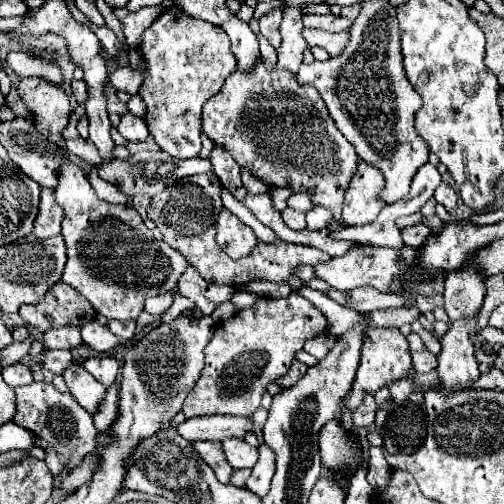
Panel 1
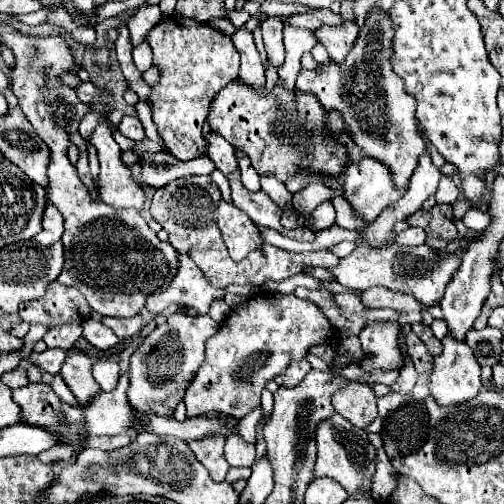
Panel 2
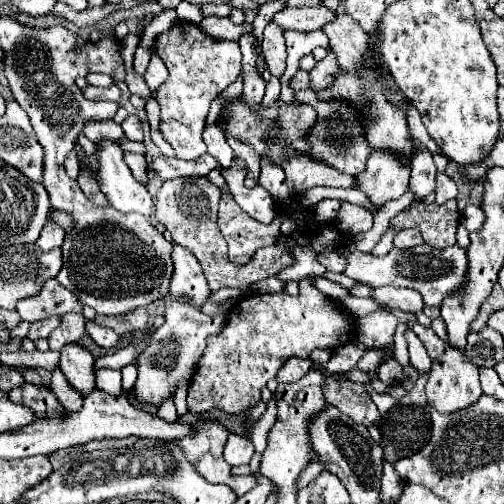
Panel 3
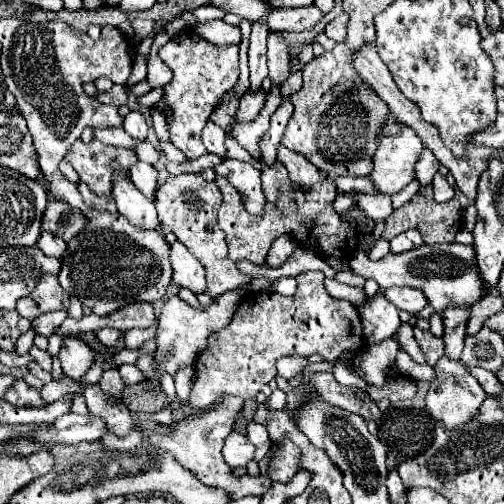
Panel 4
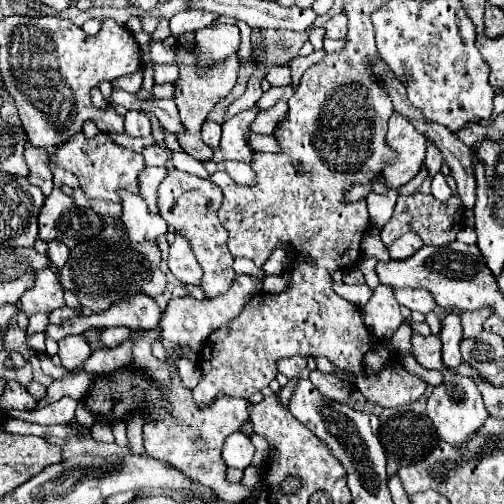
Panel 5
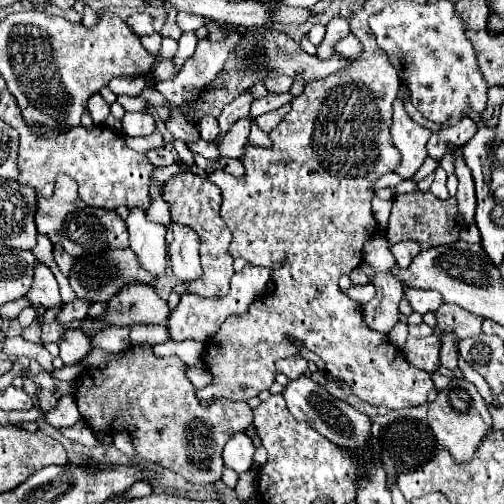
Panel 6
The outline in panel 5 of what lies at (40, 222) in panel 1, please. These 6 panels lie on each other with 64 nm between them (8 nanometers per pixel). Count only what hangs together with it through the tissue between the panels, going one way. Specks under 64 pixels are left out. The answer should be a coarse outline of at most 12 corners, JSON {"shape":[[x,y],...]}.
{"shape":[[60,240],[48,242],[48,258],[62,268],[68,248]]}

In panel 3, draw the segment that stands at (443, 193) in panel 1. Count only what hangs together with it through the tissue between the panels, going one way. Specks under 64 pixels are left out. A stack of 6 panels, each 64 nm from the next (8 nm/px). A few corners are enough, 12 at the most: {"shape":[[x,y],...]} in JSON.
{"shape":[[444,172],[436,182],[436,204],[456,198],[458,188]]}

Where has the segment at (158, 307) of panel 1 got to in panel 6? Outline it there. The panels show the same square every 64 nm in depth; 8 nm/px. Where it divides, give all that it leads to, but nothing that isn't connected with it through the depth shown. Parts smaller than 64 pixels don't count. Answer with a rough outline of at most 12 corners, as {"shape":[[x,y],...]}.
{"shape":[[174,224],[168,260],[182,282],[200,278],[200,240]]}

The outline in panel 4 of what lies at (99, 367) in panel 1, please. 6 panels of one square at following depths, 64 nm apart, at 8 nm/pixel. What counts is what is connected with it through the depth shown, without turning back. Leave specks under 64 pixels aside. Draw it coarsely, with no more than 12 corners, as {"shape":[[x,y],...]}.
{"shape":[[118,370],[102,372],[98,384],[104,392],[122,396],[124,382]]}

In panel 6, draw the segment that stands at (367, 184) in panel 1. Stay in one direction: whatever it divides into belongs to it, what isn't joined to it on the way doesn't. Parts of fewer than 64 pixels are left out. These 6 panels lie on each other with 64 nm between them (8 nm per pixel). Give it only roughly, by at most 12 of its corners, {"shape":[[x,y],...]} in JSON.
{"shape":[[402,86],[394,102],[392,142],[402,154],[396,174],[410,180],[426,160],[430,130],[404,110]]}

